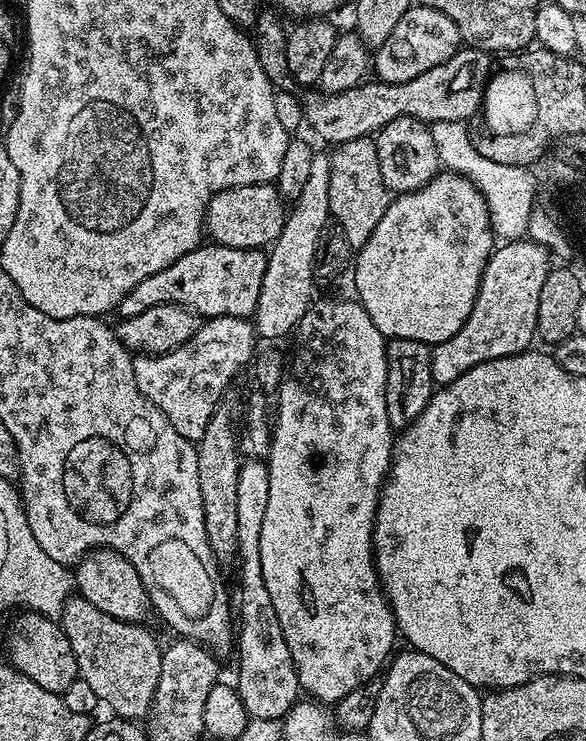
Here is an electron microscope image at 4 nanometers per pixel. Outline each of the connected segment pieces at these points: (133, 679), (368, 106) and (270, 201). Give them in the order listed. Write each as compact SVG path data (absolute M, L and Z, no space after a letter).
M79 594L69 596L58 623L70 642L70 650L74 650L79 679L94 689L101 705L119 719L143 721L152 710L158 674L162 674L162 644L144 629L143 623L120 621L104 614Z
M461 47L446 62L410 78L410 82L382 84L361 83L350 90L342 90L337 96L312 90L304 100L304 116L308 124L328 143L328 146L345 144L354 138L372 136L396 118L409 116L431 126L438 122L471 121L471 116L481 111L484 91L493 75L493 57L480 48Z
M275 183L255 184L254 186L238 186L225 192L220 192L208 203L208 213L204 216L206 232L215 243L231 248L259 248L267 249L282 234L284 217L286 215L286 201L276 189Z

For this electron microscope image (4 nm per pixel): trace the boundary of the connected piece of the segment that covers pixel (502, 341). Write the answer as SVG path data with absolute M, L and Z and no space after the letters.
M529 238L501 243L493 251L486 262L470 318L462 322L462 330L458 330L454 338L432 348L433 385L449 384L482 362L527 352L533 347L532 340L537 339L538 297L542 295L542 286L550 271L548 260L549 250Z

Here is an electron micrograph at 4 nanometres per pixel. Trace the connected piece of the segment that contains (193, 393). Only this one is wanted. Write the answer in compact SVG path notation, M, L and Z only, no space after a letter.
M213 316L201 323L200 329L194 334L194 338L190 338L190 342L161 356L137 355L132 362L134 382L138 382L138 390L142 390L142 394L146 394L146 398L150 398L150 402L154 402L154 406L158 406L158 410L162 410L162 414L170 418L170 426L174 426L174 430L178 430L182 438L197 442L205 433L207 423L216 408L224 400L228 383L244 367L248 368L253 363L258 352L256 343L258 337L251 319L242 316Z

